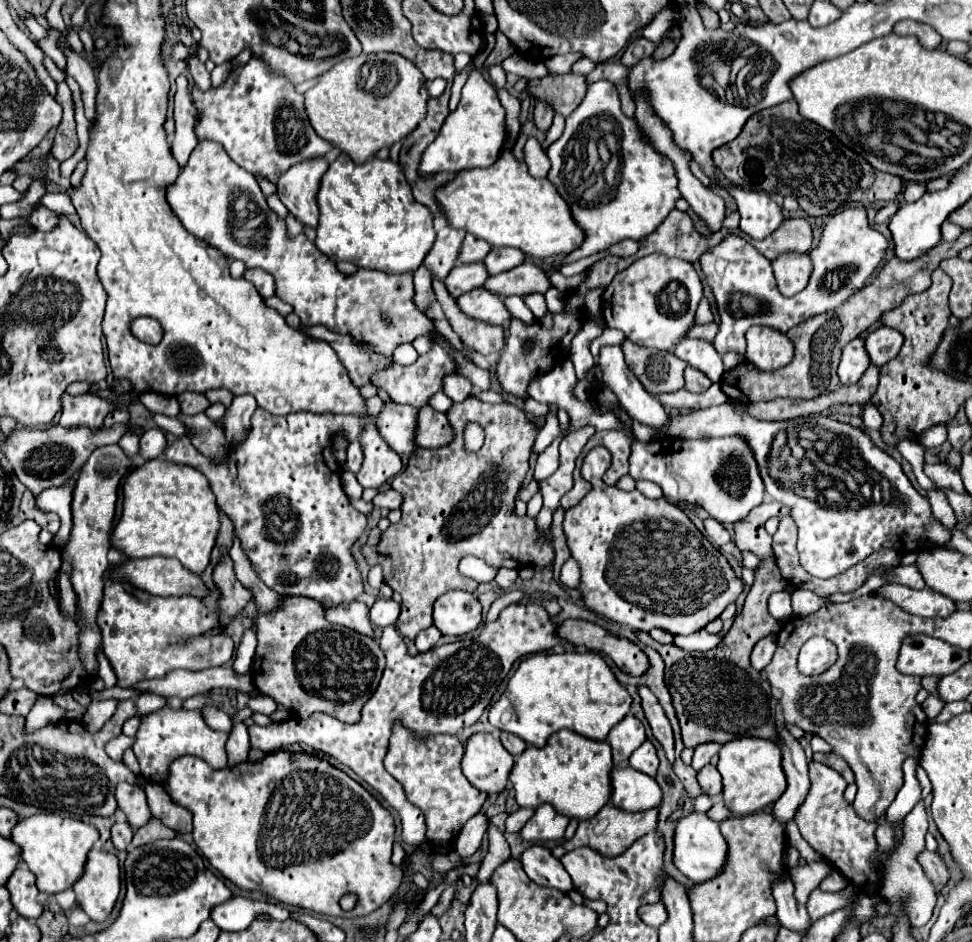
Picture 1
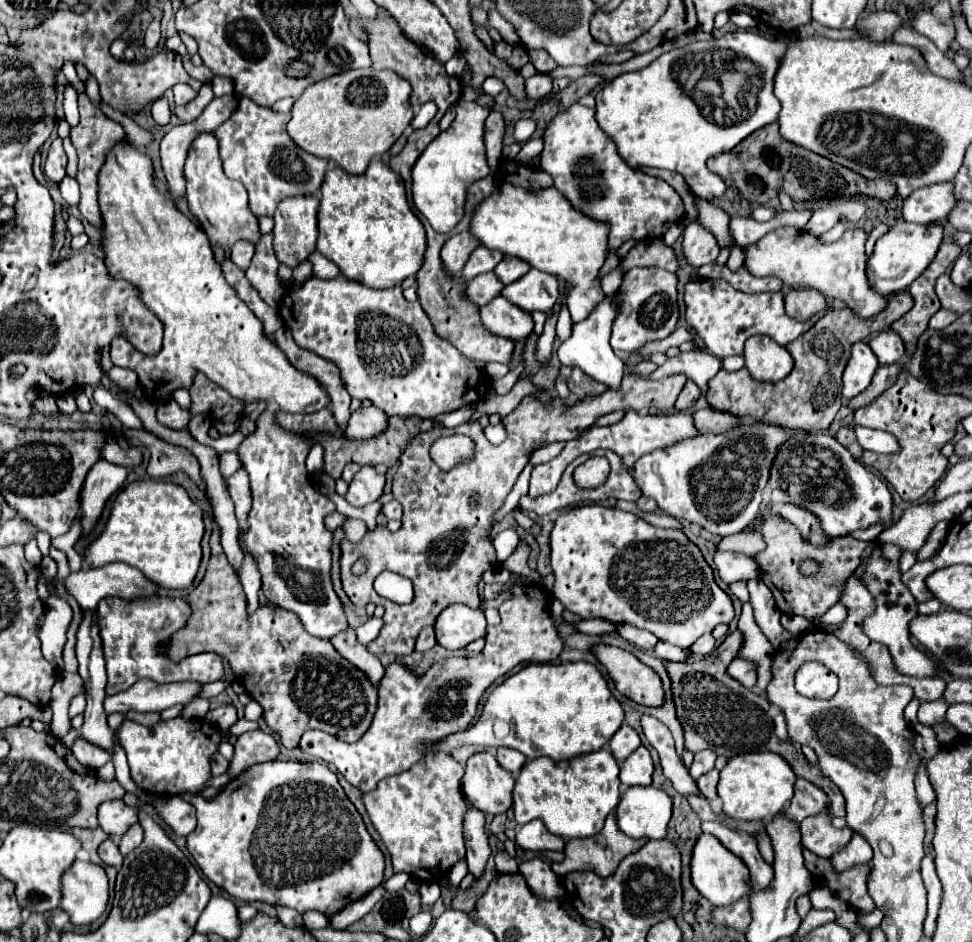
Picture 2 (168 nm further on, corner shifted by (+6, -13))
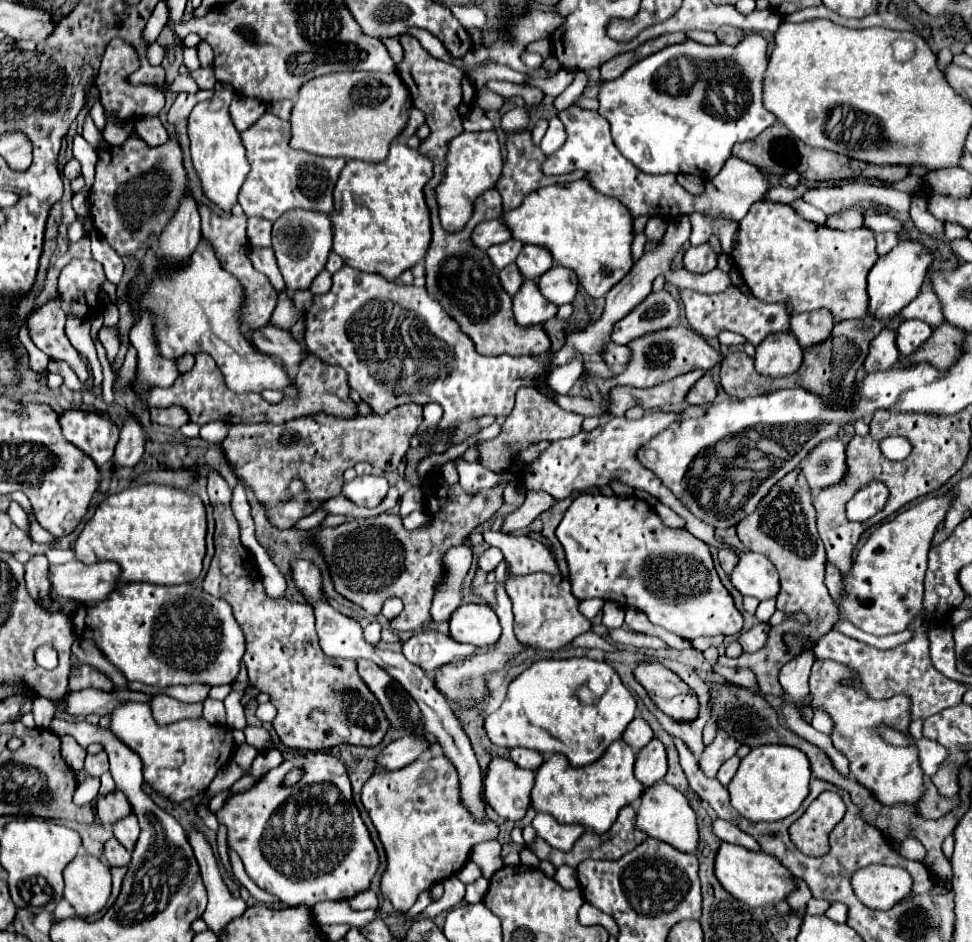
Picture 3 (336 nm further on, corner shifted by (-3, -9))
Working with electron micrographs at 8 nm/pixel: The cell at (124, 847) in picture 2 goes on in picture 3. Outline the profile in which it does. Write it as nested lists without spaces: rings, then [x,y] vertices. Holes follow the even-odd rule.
[[[133,814],[117,820],[113,824],[113,836],[131,852],[135,848],[135,842],[137,842],[137,836],[139,836],[139,824],[137,824],[137,818]]]

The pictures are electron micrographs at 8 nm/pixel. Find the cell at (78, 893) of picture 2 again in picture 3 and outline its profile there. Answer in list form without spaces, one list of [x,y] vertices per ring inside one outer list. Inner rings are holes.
[[[77,856],[63,870],[65,900],[75,908],[77,916],[97,914],[111,894],[109,866],[97,856]]]

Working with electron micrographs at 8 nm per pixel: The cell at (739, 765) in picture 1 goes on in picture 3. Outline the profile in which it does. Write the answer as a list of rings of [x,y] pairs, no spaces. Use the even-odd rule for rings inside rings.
[[[765,744],[753,748],[743,760],[729,784],[733,808],[751,822],[777,822],[791,816],[809,794],[809,760],[791,746]]]

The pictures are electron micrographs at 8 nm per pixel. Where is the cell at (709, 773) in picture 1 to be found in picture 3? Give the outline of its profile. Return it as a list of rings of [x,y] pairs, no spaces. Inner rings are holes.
[[[733,756],[733,758],[729,758],[729,760],[719,768],[717,780],[719,780],[723,786],[727,786],[727,784],[731,782],[731,778],[735,776],[735,772],[737,772],[737,768],[739,768],[739,762],[741,762],[741,758],[739,758],[739,756]]]

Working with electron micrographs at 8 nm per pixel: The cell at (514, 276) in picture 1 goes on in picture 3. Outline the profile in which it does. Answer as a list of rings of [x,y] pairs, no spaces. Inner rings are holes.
[[[553,266],[551,270],[547,270],[541,278],[539,278],[539,288],[541,288],[541,294],[561,306],[561,304],[569,304],[573,302],[575,294],[577,294],[577,276],[573,270],[565,268],[565,266]]]

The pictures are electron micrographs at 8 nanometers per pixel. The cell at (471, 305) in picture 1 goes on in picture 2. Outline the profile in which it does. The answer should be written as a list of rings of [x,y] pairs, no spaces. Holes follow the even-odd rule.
[[[498,296],[486,306],[480,306],[480,322],[486,330],[496,336],[510,340],[524,340],[530,336],[534,324],[528,312],[518,310],[518,306],[506,302],[506,298]]]

